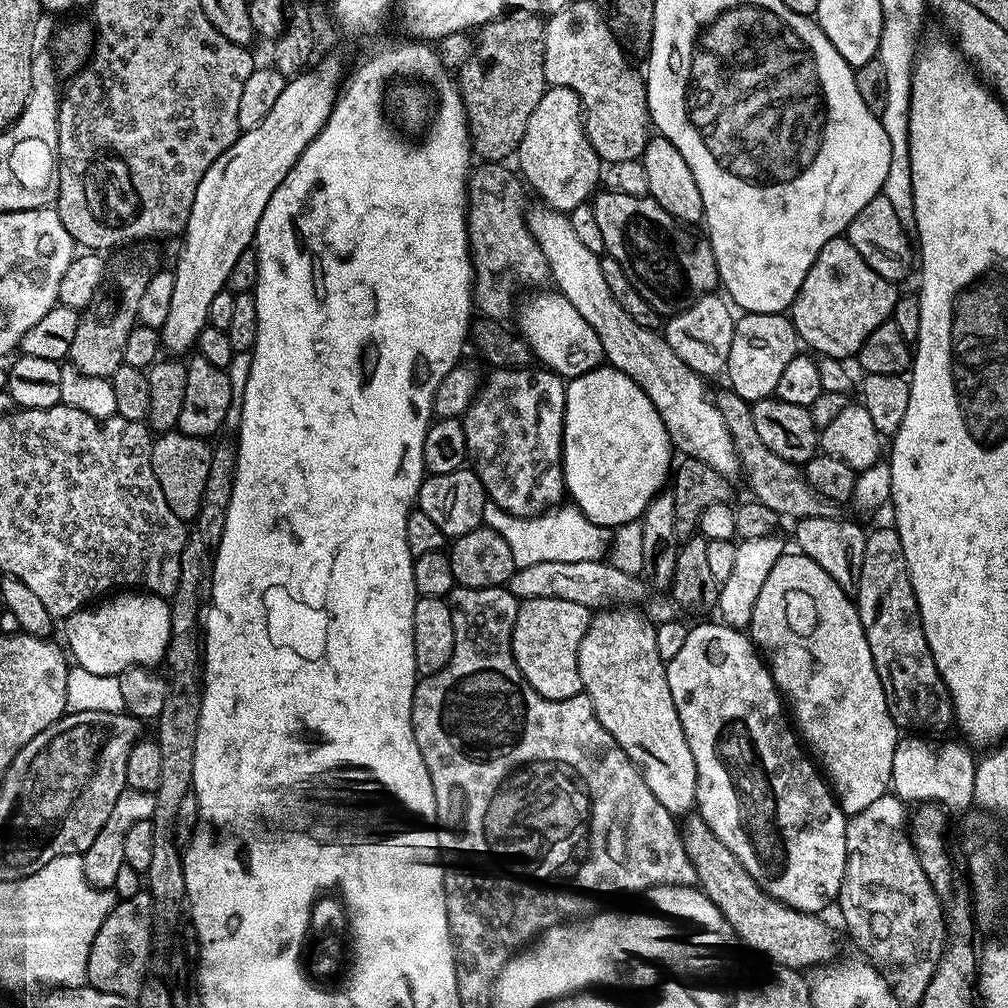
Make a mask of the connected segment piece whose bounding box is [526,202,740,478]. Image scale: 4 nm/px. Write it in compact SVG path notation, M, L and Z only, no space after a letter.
M543 202L529 207L526 212L528 229L546 254L550 280L590 326L602 342L602 350L611 367L622 370L650 398L654 410L662 418L673 449L685 457L706 462L715 472L725 478L732 478L740 472L740 463L736 457L730 432L726 430L724 415L716 405L715 399L708 397L705 377L698 375L664 341L659 331L643 328L618 306L606 278L602 275L600 256L587 249L574 231L571 219L565 213L548 207Z

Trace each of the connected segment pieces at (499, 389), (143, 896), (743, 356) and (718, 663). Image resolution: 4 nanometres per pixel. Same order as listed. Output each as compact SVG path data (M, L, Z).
M540 366L527 368L492 368L489 376L483 377L482 383L476 391L476 396L470 402L468 409L462 417L466 430L466 446L468 447L468 459L472 471L478 474L478 478L484 487L485 497L491 503L497 504L502 510L506 510L515 516L539 516L549 506L556 506L565 499L564 466L560 459L560 450L564 447L564 389L565 381L554 372L549 372Z
M147 890L113 903L106 922L98 930L88 955L88 979L91 987L129 998L139 997L150 979L148 967L154 957L154 917L152 895Z
M778 312L743 313L736 320L734 338L730 342L730 354L728 355L726 369L726 377L728 376L727 387L731 391L738 393L743 400L749 402L769 399L775 393L782 370L786 370L786 365L790 362L790 358L798 355L796 344L798 345L796 327L792 325L792 321L787 315Z
M715 623L692 624L682 650L666 664L670 698L674 698L690 754L694 754L698 815L766 894L799 912L823 913L823 908L839 897L846 874L849 817L836 803L817 765L806 755L756 645L741 629Z

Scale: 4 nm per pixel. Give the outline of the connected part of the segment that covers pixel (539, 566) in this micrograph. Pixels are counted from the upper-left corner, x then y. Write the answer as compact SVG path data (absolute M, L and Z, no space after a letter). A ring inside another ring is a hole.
M601 558L590 562L538 562L534 566L522 566L516 569L506 587L520 602L534 598L566 598L566 602L578 602L590 610L603 610L613 606L639 605L639 600L650 591L649 585L643 580L644 585L640 579L639 575L618 570L607 559Z

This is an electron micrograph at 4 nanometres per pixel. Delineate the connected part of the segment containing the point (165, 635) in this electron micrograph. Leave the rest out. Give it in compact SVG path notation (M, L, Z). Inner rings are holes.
M120 590L101 599L95 606L85 606L74 615L67 617L66 648L78 667L82 670L90 670L90 674L119 676L127 668L152 668L159 660L161 663L165 659L170 638L171 617L172 609L165 597L153 596L152 593L143 590Z

